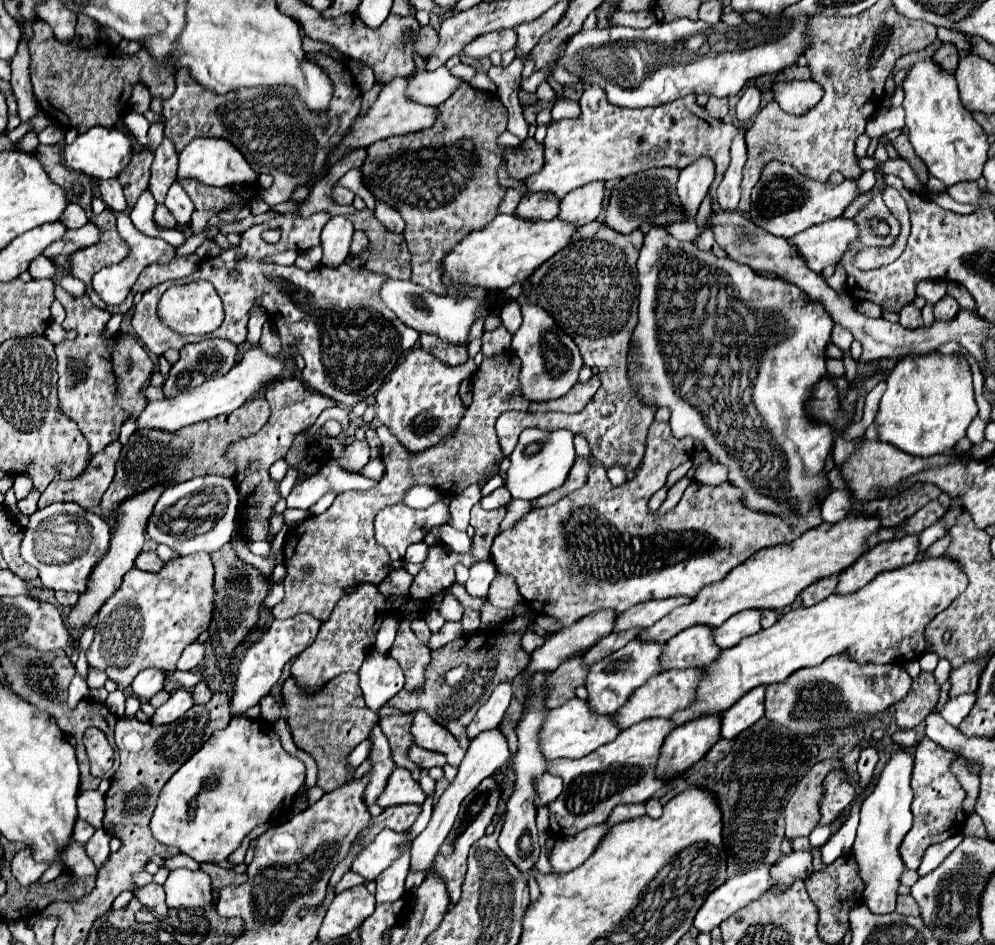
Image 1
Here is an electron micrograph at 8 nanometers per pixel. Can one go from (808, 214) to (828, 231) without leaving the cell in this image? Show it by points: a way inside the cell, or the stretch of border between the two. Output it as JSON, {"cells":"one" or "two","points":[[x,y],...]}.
{"cells":"two","points":[[788,239],[791,236],[795,236],[795,234],[799,234],[799,232],[804,232],[807,228],[812,228],[817,224],[841,217]]}

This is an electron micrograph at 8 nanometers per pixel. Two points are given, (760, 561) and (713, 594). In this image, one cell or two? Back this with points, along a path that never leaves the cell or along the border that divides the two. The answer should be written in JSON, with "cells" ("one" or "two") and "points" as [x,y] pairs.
{"cells":"one","points":[[738,586]]}

